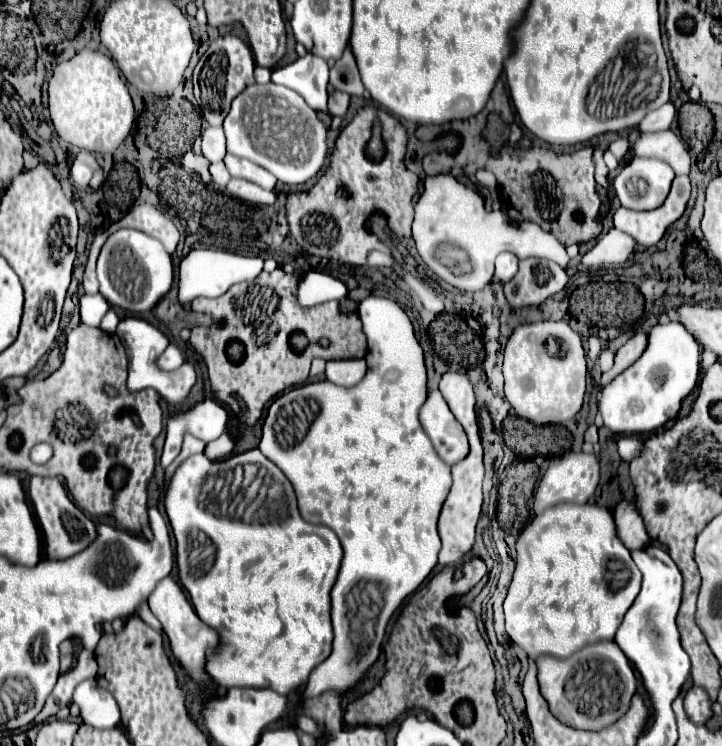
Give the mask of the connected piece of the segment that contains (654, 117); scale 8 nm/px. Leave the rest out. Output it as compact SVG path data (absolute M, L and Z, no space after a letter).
M666 102L662 104L660 108L652 110L640 124L638 124L638 130L640 132L656 132L656 130L666 130L670 128L672 120L676 118L676 108L672 102Z

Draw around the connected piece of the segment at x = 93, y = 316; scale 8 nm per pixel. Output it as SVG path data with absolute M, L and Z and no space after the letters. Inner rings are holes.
M84 294L80 298L80 320L90 326L98 326L100 318L106 314L111 305L100 294Z

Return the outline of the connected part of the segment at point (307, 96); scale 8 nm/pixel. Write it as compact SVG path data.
M306 54L286 66L274 68L272 82L296 90L314 110L326 110L328 64L322 58Z

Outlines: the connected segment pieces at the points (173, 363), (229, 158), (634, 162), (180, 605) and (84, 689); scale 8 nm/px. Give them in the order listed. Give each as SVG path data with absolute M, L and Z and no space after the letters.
M168 346L157 361L157 365L161 370L172 371L181 366L184 357L181 350L177 346Z
M226 154L224 164L226 164L230 176L234 176L234 178L244 178L244 180L256 182L258 186L268 188L268 190L274 190L274 186L276 186L276 178L268 170L264 170L262 166L250 162L246 158L238 158L234 154Z
M634 156L614 178L614 192L622 206L632 210L658 208L674 180L674 170L656 158Z
M166 576L164 580L158 582L156 590L150 594L148 598L148 604L150 604L150 610L152 614L160 620L168 640L170 640L170 648L172 648L172 654L180 660L180 664L190 672L190 676L200 682L200 684L208 684L212 682L210 674L206 672L204 664L206 664L206 650L208 648L214 648L216 642L218 642L218 634L212 632L212 628L208 628L206 624L200 622L200 618L196 616L192 604L186 600L186 594L182 592L182 588L170 578Z
M84 680L76 686L72 702L78 704L80 716L94 728L114 728L120 722L120 708L114 696L100 688L96 680Z

